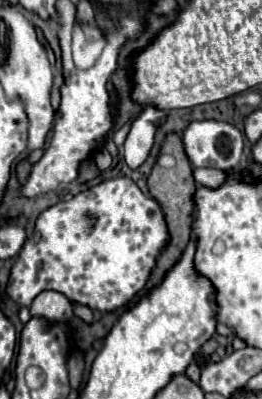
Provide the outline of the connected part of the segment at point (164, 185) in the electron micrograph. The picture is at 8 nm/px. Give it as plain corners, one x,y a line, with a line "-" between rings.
175,133
167,135
161,151
167,151
169,155
173,155
177,163
175,163
173,169
163,169
163,167
155,165
151,175
149,175
149,191
159,201
159,205
161,205
161,209
165,213
165,219
167,219
167,225
169,225
169,233
171,233
171,243
169,243
169,249
165,249
165,253
161,253
159,261
157,261
157,269
153,269
153,277
149,277
149,285
141,291
140,298
151,289
159,287
163,277
167,275
167,271
173,269
173,265
181,259
181,255
183,255
183,251
185,251
185,247
187,247
187,243
191,239
191,227
193,227
193,221
195,221
193,213
195,213
197,183
193,179
193,165
191,165
189,157
187,157
187,153
183,149
183,143
181,143
179,135
175,135

